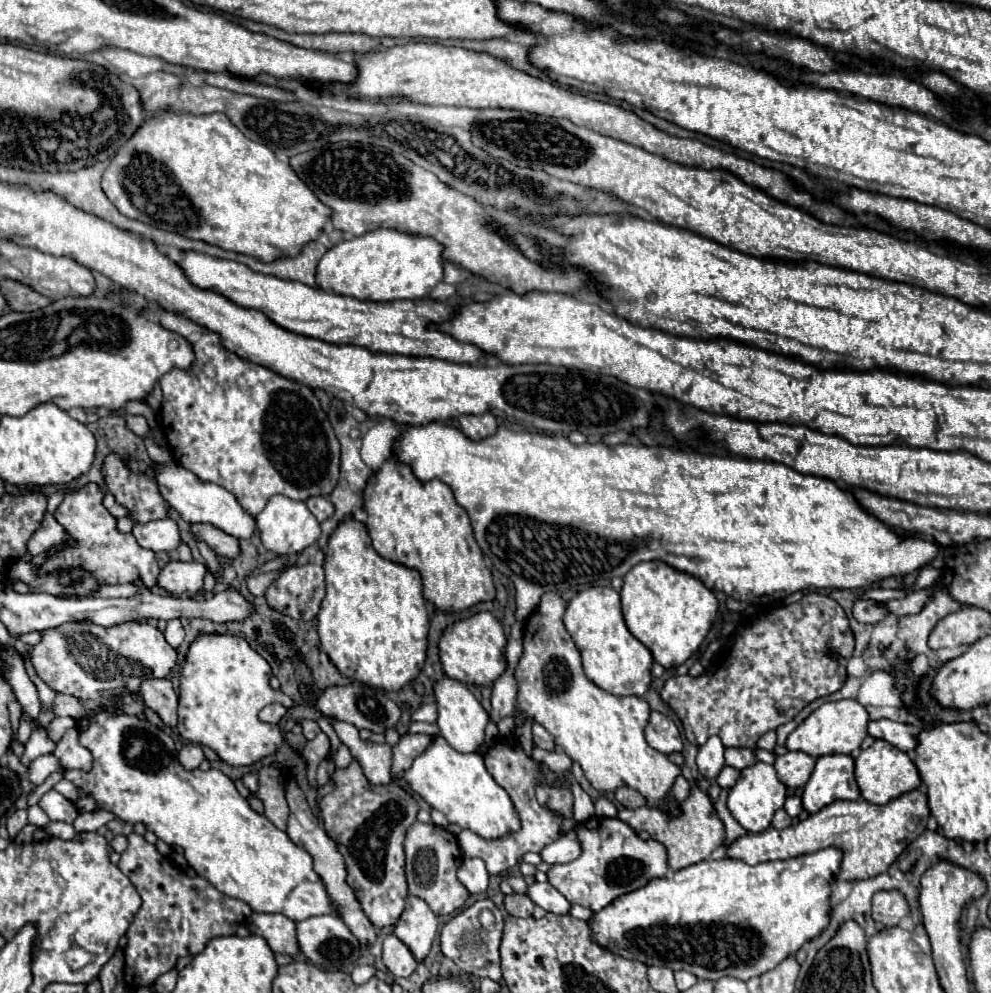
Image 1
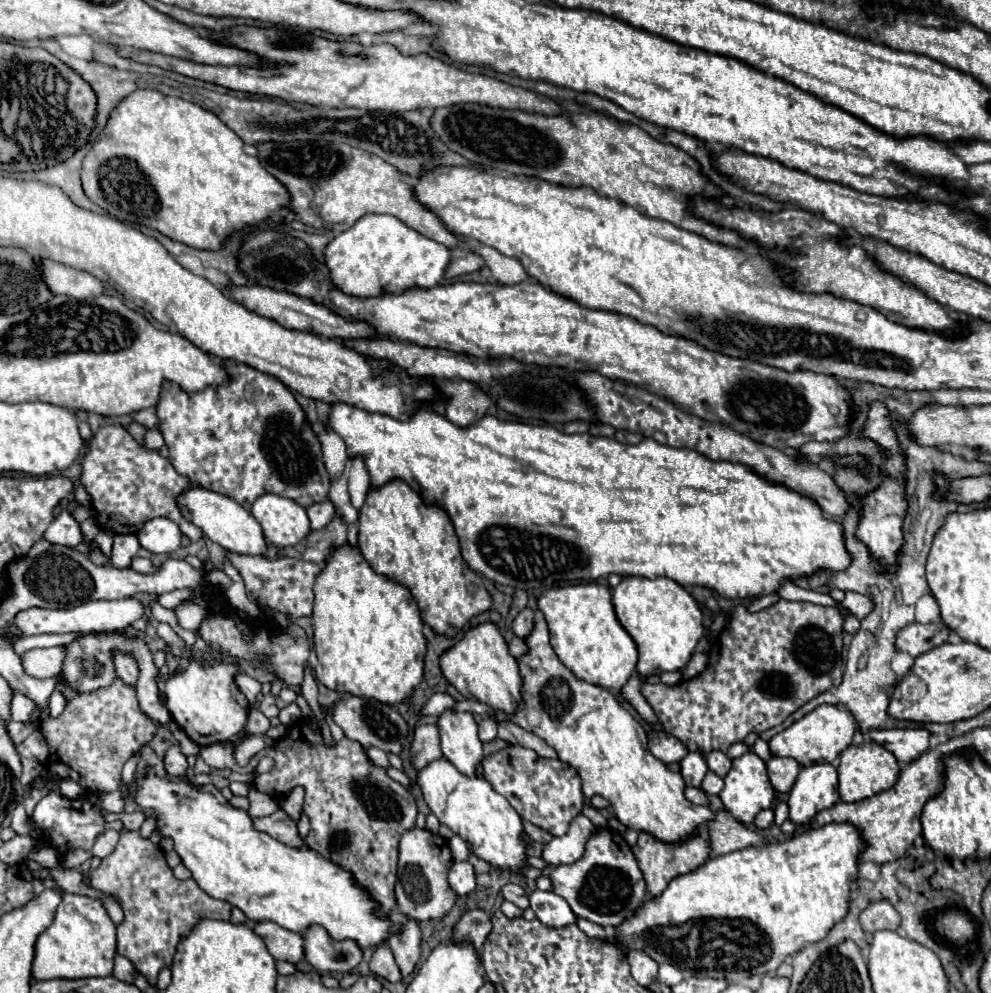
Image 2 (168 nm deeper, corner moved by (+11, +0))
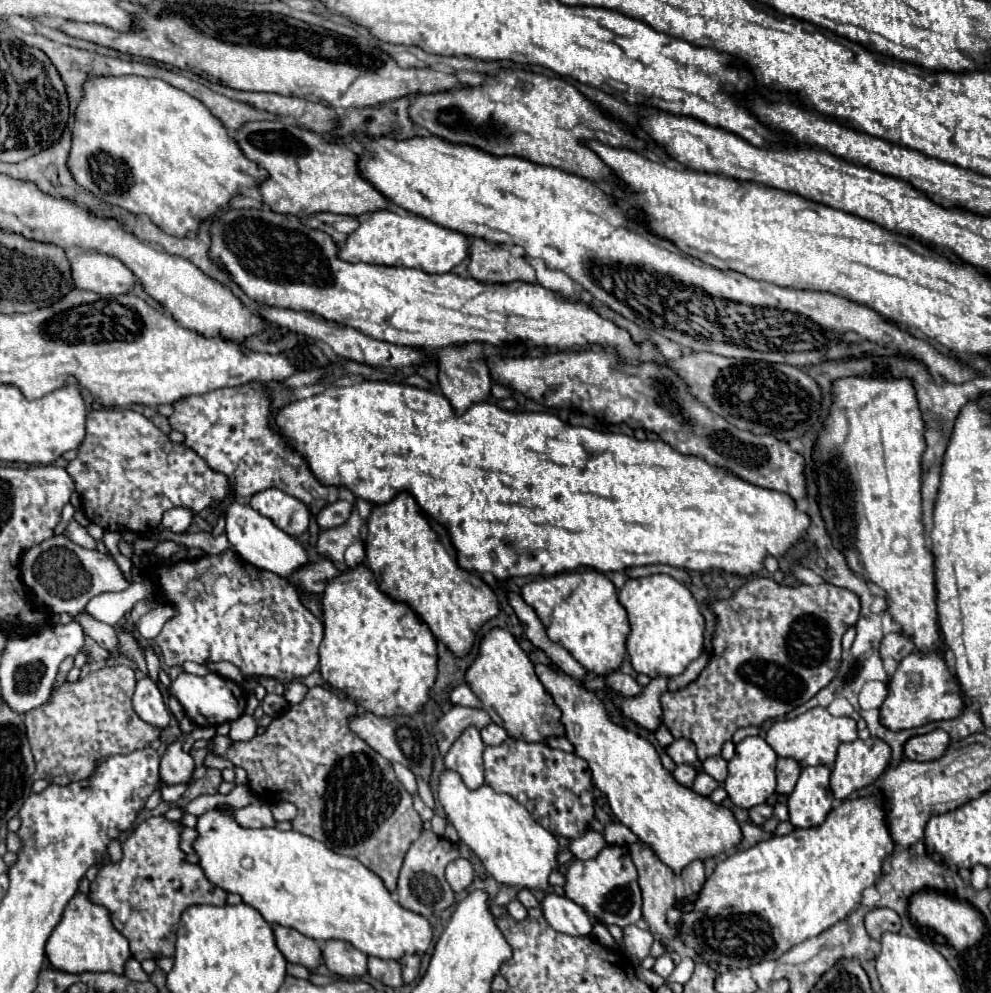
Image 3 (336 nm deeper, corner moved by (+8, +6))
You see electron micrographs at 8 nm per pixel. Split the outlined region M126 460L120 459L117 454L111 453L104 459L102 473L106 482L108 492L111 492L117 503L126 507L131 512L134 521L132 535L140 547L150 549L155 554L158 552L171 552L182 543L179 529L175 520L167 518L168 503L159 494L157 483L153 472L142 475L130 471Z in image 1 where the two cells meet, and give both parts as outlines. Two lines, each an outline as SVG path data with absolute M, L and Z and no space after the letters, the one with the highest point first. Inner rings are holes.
M114 453L104 459L102 473L107 491L115 496L117 503L131 512L134 522L145 524L166 519L169 506L159 494L153 472L135 474L126 462Z
M170 518L149 521L145 524L134 522L132 535L140 547L158 552L171 552L182 543L175 520Z

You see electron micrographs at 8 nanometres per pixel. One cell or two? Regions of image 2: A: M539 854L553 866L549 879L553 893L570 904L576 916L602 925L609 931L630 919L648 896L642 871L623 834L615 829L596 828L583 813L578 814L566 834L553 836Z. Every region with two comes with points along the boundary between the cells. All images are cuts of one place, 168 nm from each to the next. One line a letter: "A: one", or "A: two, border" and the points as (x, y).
A: two, border (596, 828), (587, 839), (583, 855), (580, 858), (574, 862), (553, 866)

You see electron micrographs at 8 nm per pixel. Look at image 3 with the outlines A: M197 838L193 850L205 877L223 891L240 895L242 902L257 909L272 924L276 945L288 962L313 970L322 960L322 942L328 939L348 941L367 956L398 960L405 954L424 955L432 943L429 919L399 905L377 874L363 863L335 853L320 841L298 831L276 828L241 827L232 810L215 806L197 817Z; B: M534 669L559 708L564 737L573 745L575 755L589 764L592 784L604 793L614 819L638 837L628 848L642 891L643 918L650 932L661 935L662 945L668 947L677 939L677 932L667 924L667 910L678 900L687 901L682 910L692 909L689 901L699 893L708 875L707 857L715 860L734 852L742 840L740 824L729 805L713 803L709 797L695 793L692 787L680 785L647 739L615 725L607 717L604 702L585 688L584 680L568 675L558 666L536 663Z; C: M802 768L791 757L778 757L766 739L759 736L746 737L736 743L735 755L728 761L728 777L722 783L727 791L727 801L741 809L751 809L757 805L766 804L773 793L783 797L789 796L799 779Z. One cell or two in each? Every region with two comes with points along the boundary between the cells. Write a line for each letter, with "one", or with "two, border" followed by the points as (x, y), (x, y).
A: two, border (272, 924), (291, 926), (320, 943)
B: two, border (638, 840), (644, 842), (676, 873), (695, 858), (700, 858), (706, 863)
C: two, border (778, 757), (775, 761), (776, 791)

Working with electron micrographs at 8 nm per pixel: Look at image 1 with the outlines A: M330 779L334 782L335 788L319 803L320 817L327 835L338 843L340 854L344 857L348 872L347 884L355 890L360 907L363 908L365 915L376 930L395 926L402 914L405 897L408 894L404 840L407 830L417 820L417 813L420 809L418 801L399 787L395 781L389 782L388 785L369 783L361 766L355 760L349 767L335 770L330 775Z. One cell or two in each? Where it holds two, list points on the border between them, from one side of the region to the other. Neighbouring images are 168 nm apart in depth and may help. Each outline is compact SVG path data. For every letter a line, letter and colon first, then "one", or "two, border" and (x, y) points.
A: one

